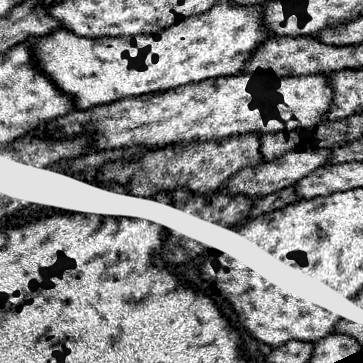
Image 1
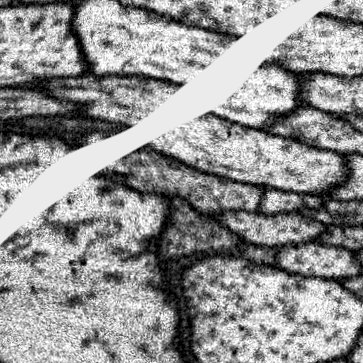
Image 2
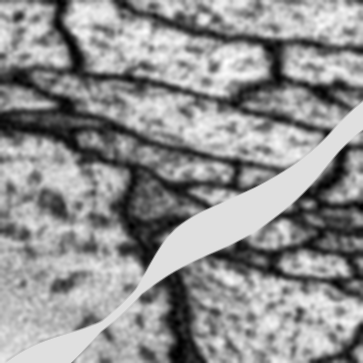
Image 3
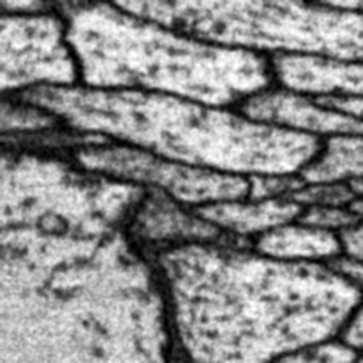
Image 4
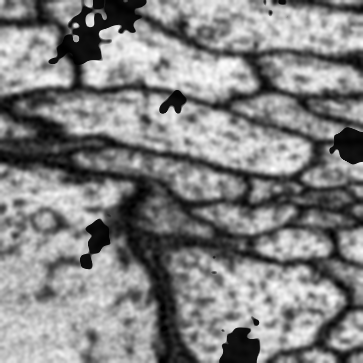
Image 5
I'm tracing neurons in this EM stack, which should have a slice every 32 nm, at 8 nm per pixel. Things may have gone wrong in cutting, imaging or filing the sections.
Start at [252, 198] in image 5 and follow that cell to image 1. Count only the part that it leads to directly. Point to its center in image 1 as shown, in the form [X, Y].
[271, 147]

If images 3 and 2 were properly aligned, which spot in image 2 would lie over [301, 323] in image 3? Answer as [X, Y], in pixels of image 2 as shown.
[295, 324]

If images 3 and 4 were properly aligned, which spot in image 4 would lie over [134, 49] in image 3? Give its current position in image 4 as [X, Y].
[137, 57]

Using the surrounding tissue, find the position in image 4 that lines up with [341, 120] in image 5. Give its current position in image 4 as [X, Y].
[338, 113]

